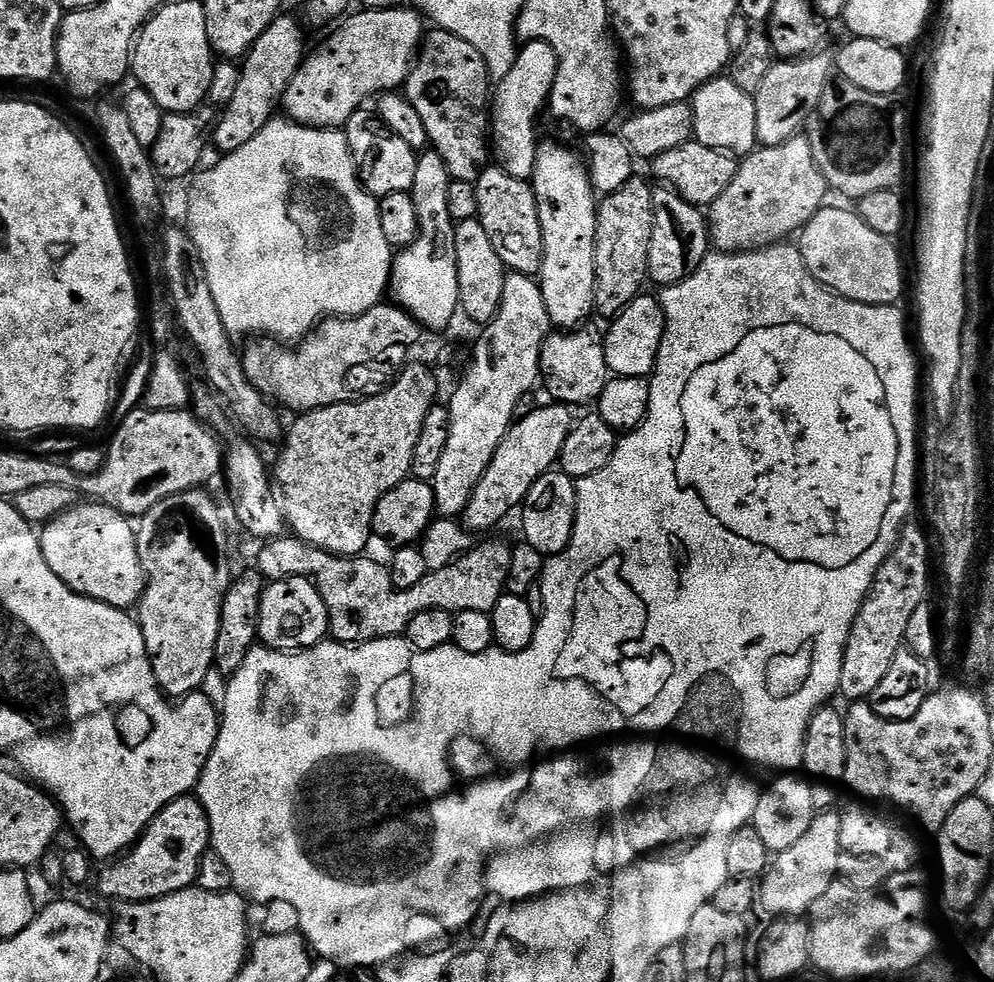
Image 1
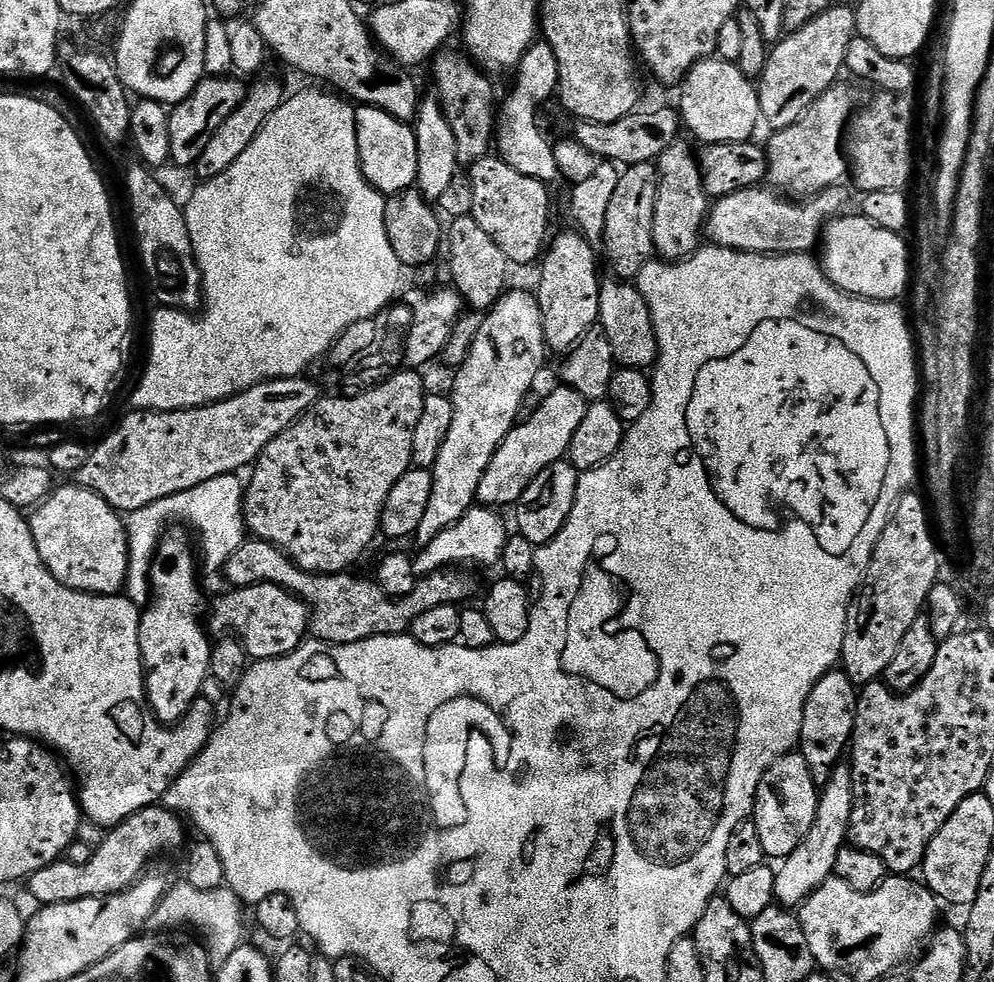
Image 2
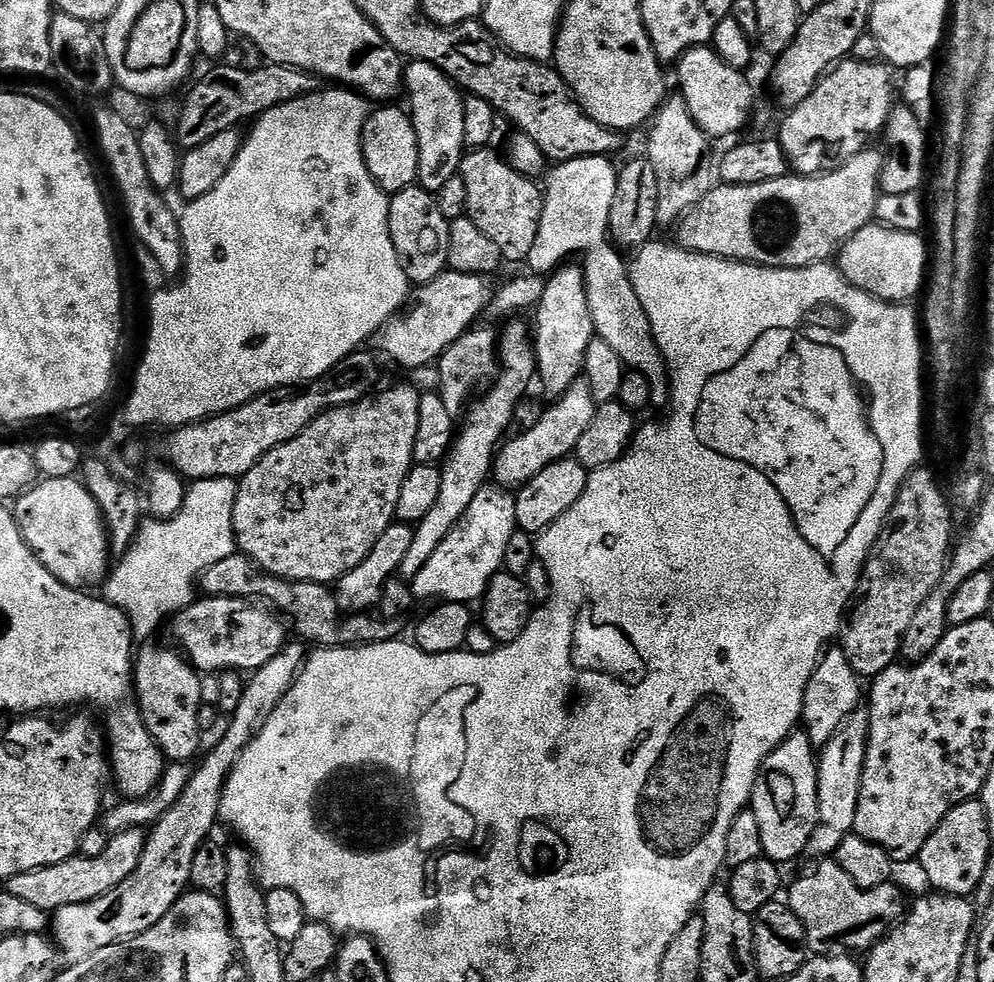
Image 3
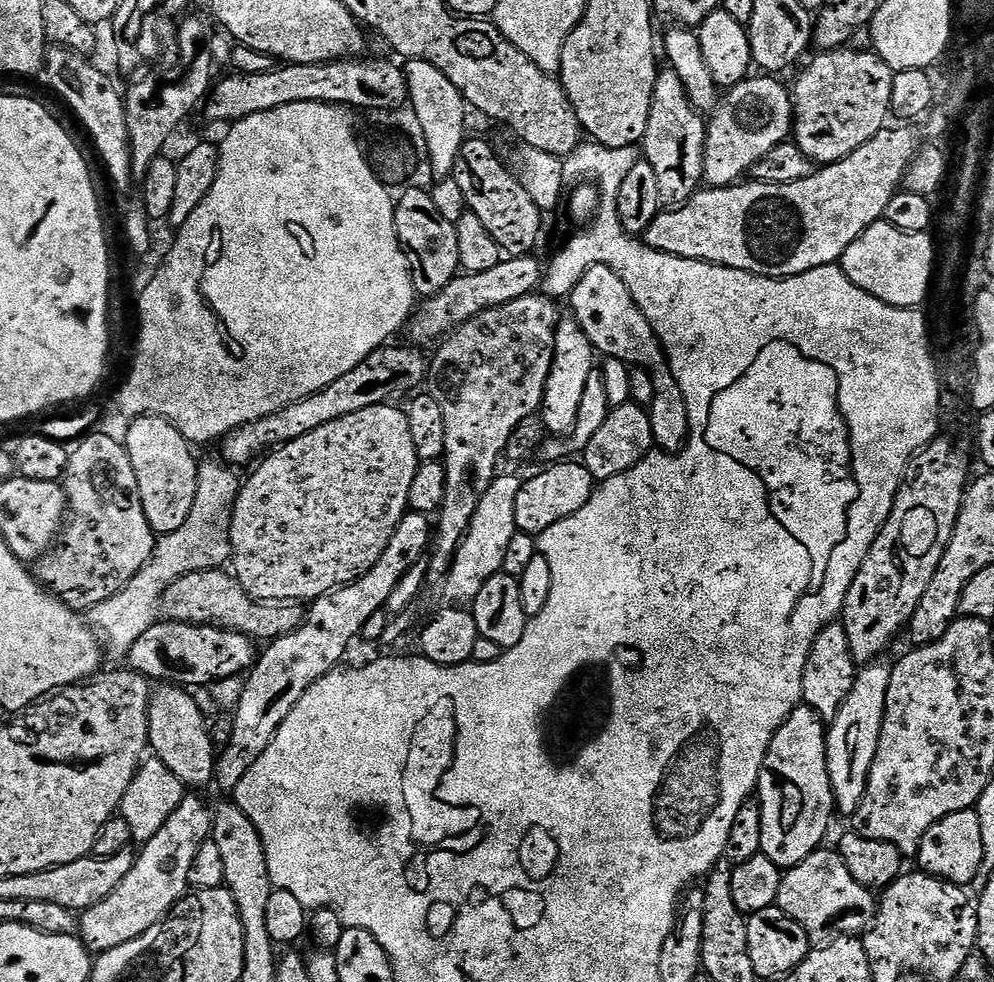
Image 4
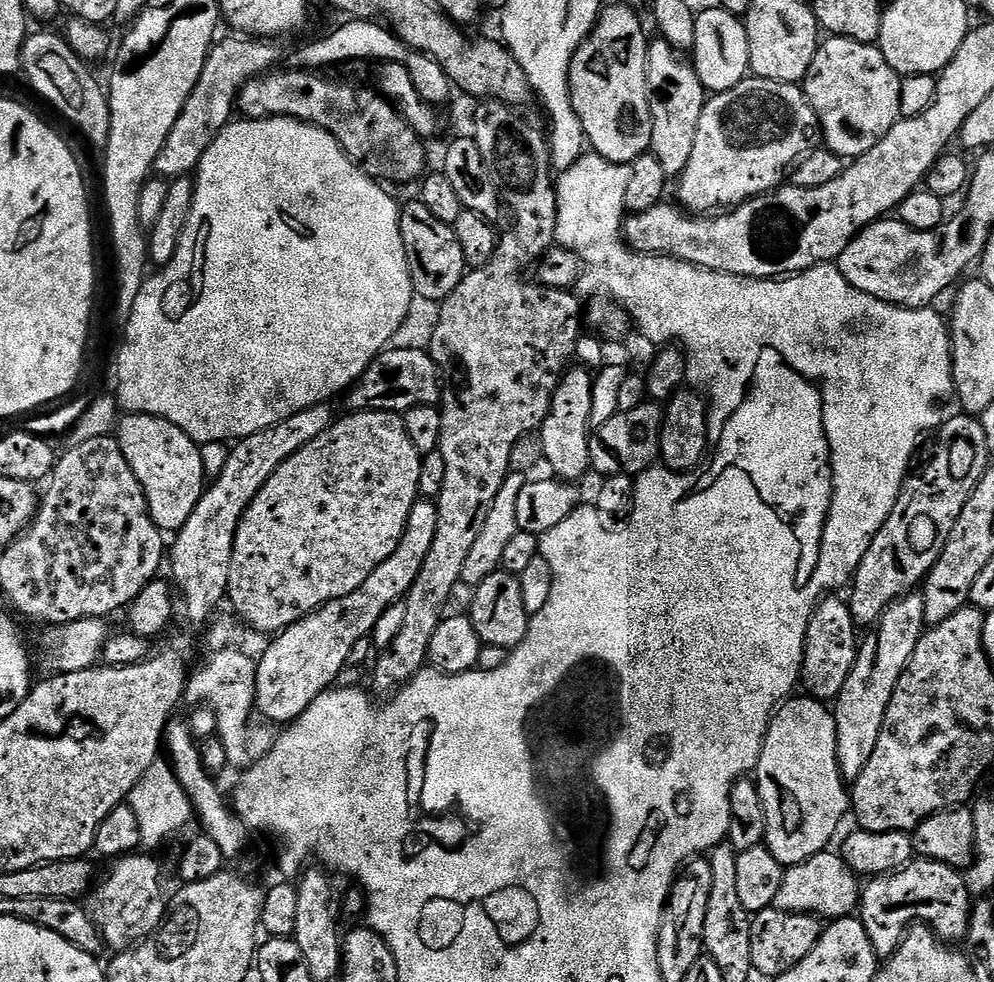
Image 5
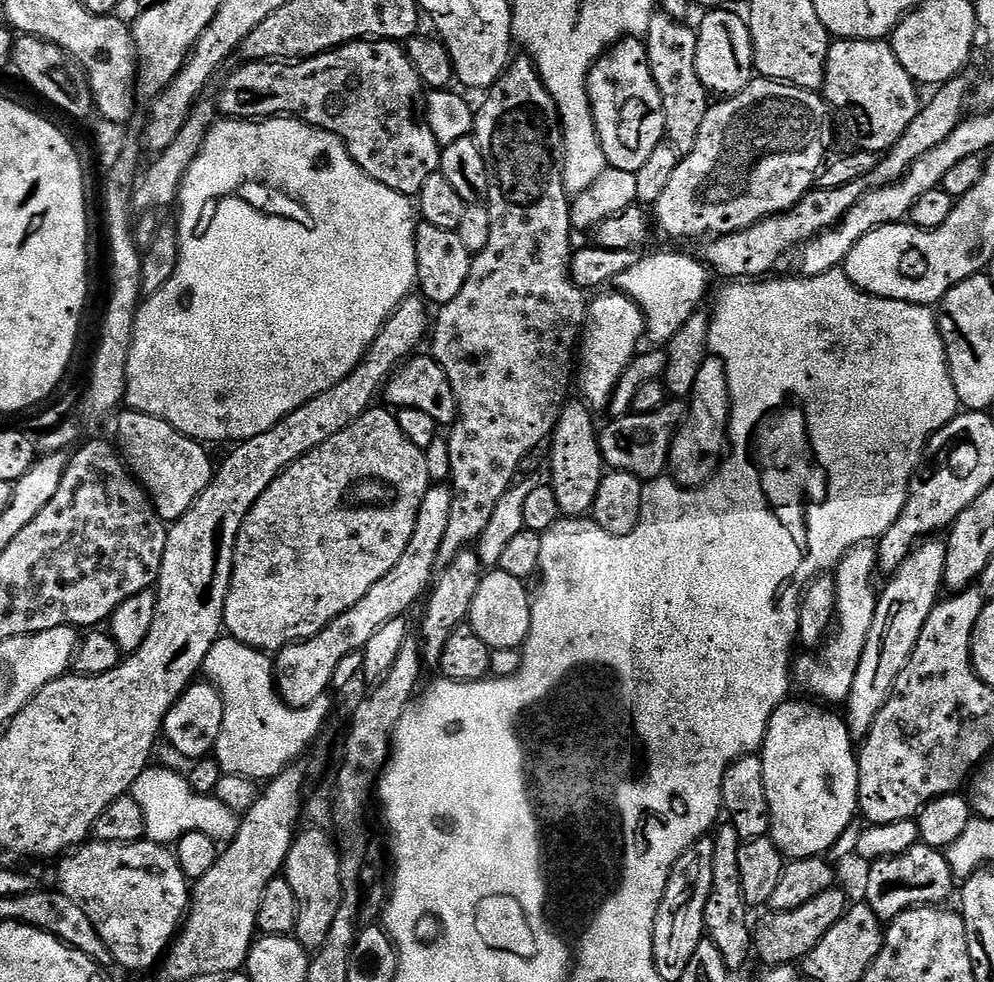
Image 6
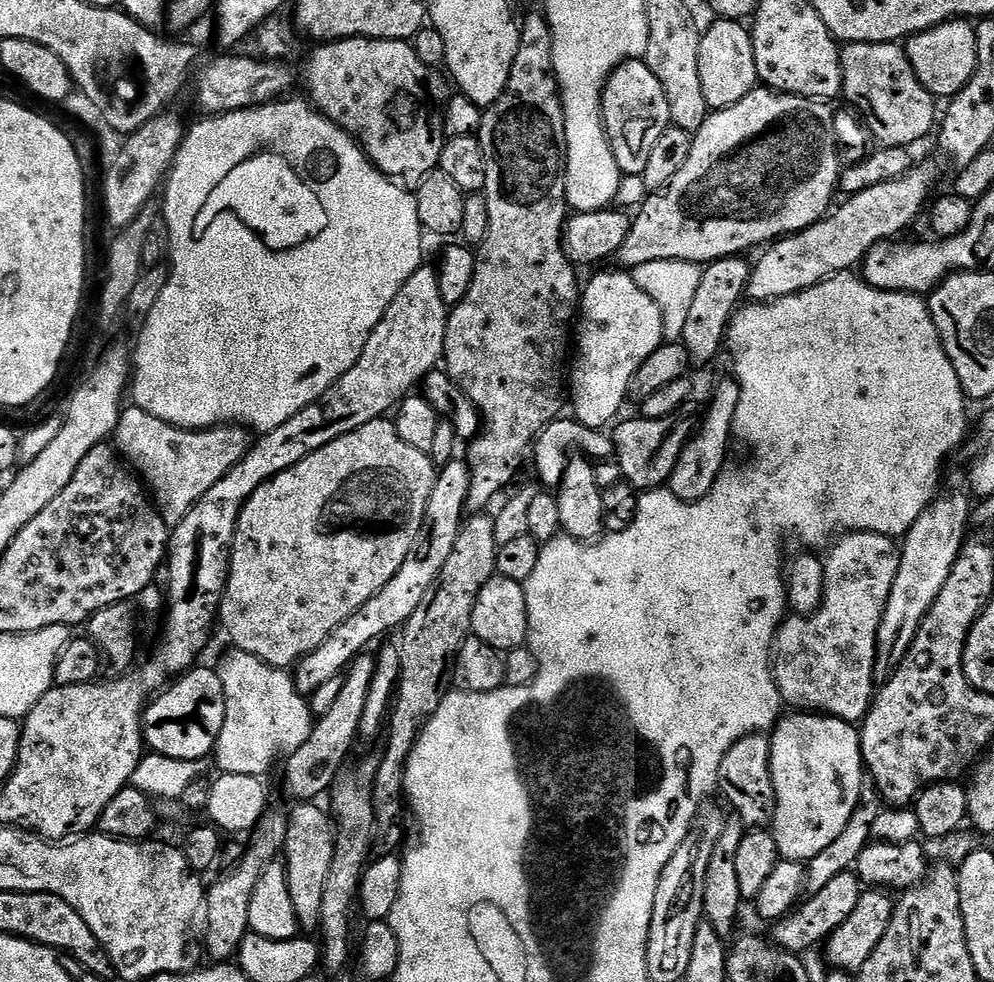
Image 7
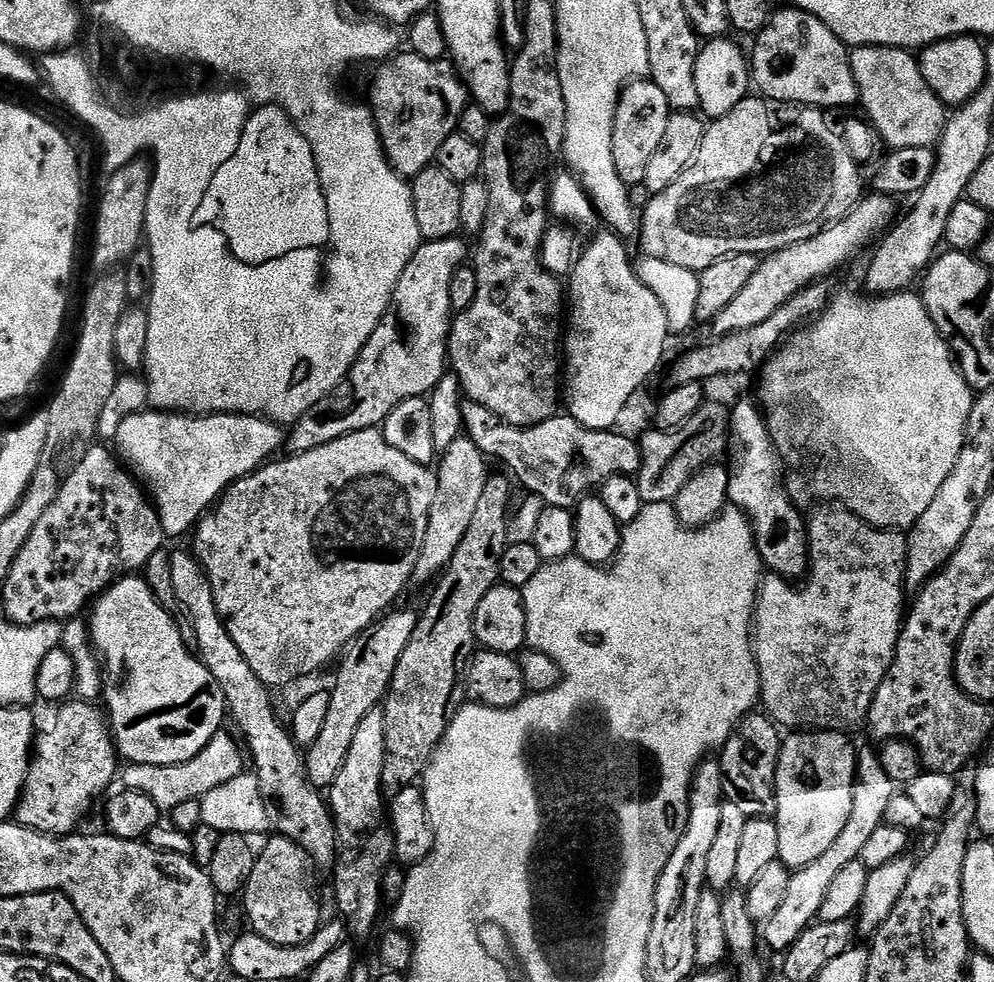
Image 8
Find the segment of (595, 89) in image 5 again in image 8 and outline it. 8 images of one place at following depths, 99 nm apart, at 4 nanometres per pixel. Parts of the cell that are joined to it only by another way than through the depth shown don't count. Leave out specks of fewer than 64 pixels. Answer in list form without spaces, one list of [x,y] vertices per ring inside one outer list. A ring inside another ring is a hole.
[[[637,78],[624,89],[614,118],[614,166],[618,166],[618,178],[622,178],[624,184],[643,185],[646,166],[662,142],[669,115],[666,94],[662,94],[662,90],[658,90],[651,79]]]

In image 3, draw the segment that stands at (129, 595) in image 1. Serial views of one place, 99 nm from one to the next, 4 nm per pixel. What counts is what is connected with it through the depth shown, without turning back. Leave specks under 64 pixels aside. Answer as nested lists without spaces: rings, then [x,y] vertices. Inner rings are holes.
[[[76,478],[41,479],[32,485],[28,491],[16,497],[14,501],[14,515],[16,524],[25,542],[30,546],[33,554],[66,586],[81,590],[92,590],[95,586],[103,585],[110,571],[110,541],[108,530],[104,527],[104,515],[96,499],[88,493],[88,488]]]

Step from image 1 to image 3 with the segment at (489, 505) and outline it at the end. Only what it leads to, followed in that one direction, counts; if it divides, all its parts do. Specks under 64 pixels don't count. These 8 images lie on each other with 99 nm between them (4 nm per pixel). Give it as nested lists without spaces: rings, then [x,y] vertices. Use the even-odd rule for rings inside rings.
[[[583,378],[575,380],[564,396],[549,404],[552,405],[525,432],[518,433],[513,440],[503,441],[492,465],[492,476],[499,487],[519,490],[542,474],[546,466],[571,457],[578,446],[578,438],[586,434],[586,426],[590,426],[598,407],[588,381]]]

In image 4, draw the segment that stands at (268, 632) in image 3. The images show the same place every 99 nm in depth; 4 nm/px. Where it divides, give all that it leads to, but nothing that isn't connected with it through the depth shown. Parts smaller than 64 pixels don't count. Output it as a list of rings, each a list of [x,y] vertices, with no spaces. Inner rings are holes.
[[[161,619],[152,624],[146,634],[138,634],[138,640],[130,646],[126,664],[131,671],[148,677],[149,681],[171,681],[195,690],[201,686],[211,686],[218,680],[247,673],[256,663],[257,655],[257,645],[249,637],[230,632],[227,628]]]

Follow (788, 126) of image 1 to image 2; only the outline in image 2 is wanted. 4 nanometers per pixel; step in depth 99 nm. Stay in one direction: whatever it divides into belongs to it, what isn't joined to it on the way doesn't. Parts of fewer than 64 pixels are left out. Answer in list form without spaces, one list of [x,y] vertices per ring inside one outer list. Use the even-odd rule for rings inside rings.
[[[833,3],[826,11],[822,14],[818,14],[818,18],[814,18],[814,22],[806,22],[806,26],[802,26],[798,30],[788,32],[783,38],[775,41],[771,45],[768,53],[768,61],[766,66],[762,70],[762,74],[758,78],[758,91],[760,93],[760,118],[761,121],[766,125],[769,124],[769,129],[779,130],[786,126],[794,126],[794,122],[798,122],[798,118],[802,118],[802,114],[806,114],[806,110],[813,104],[816,99],[821,96],[827,88],[832,87],[833,84],[837,83],[841,79],[840,72],[845,71],[844,63],[846,62],[846,50],[850,50],[850,42],[856,39],[858,33],[856,31],[856,8],[850,6],[847,8],[844,4]]]

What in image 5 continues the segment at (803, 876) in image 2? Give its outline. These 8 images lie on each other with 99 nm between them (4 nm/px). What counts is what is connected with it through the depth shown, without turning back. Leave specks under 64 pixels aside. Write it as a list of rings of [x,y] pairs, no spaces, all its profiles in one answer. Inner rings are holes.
[[[909,594],[895,600],[871,625],[868,637],[859,645],[854,670],[842,686],[842,694],[834,702],[836,733],[838,734],[838,766],[845,781],[854,782],[862,774],[874,746],[878,746],[878,734],[882,734],[882,722],[886,718],[886,706],[902,678],[920,637],[926,631],[922,614],[923,595]]]

